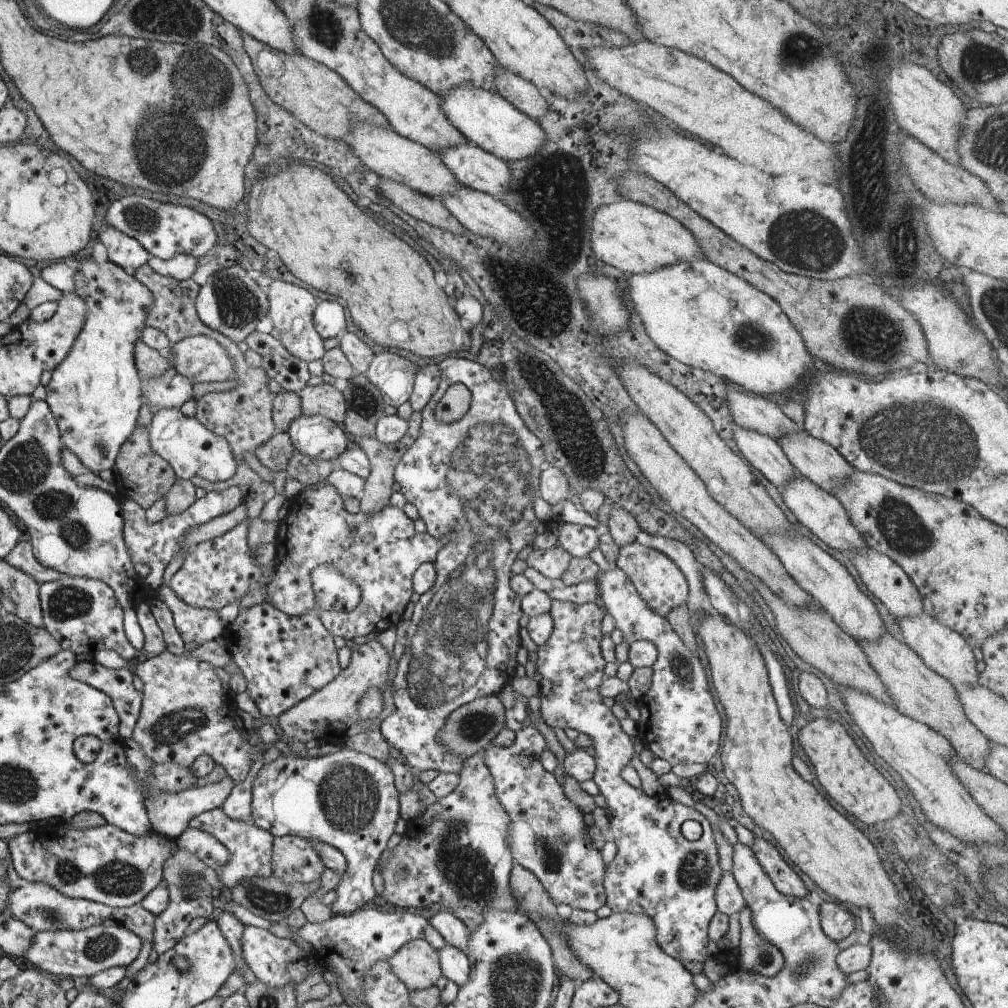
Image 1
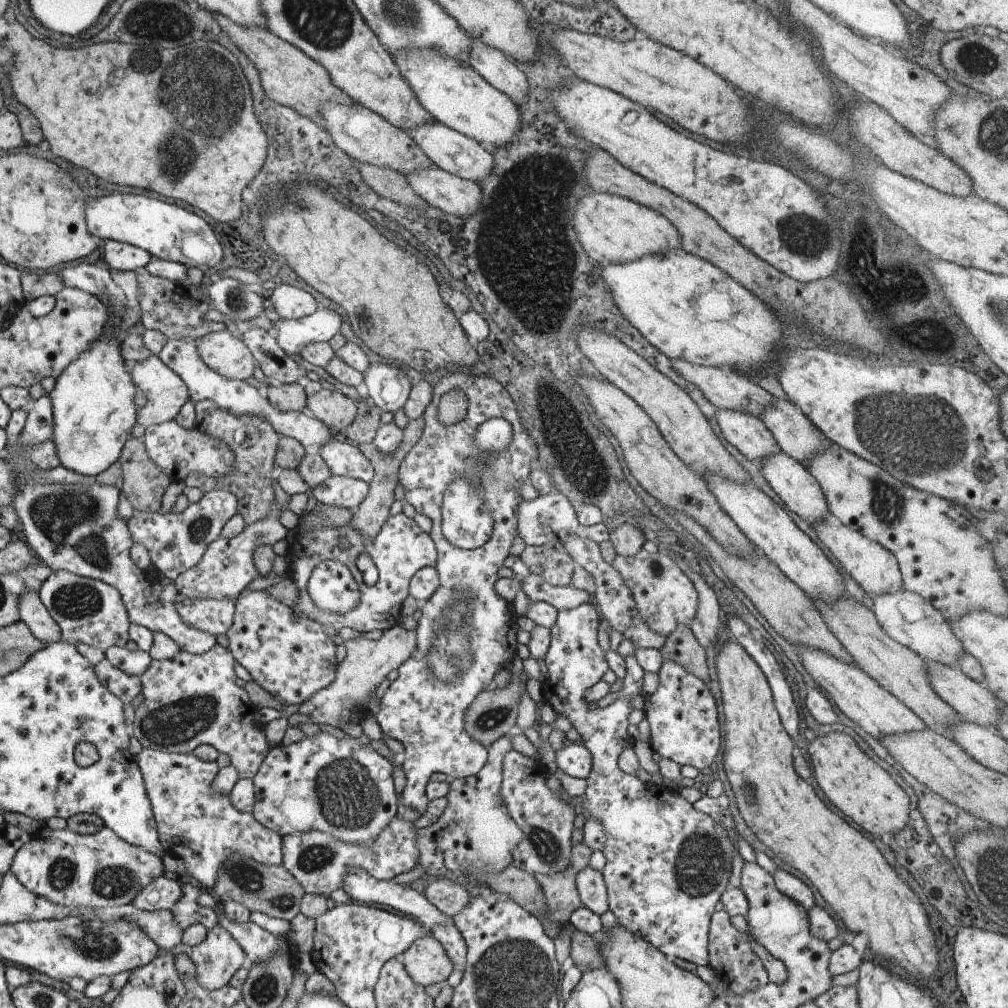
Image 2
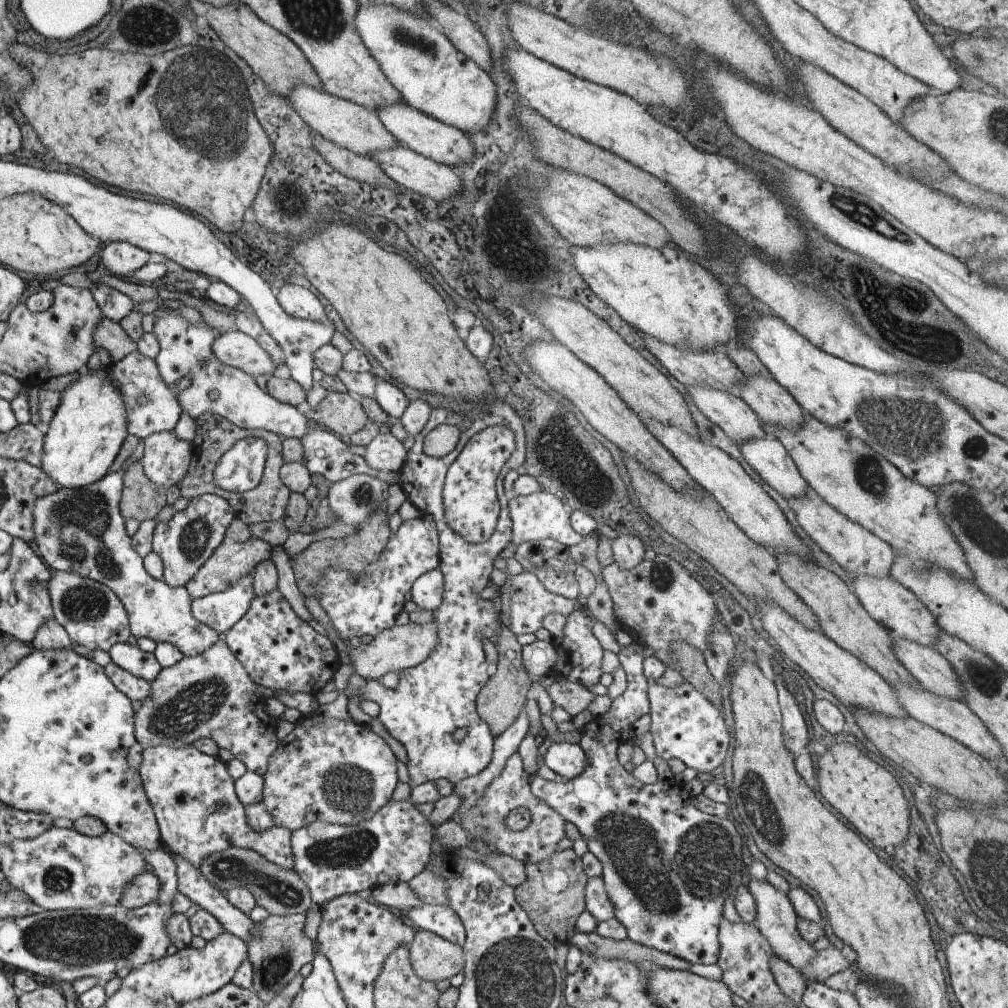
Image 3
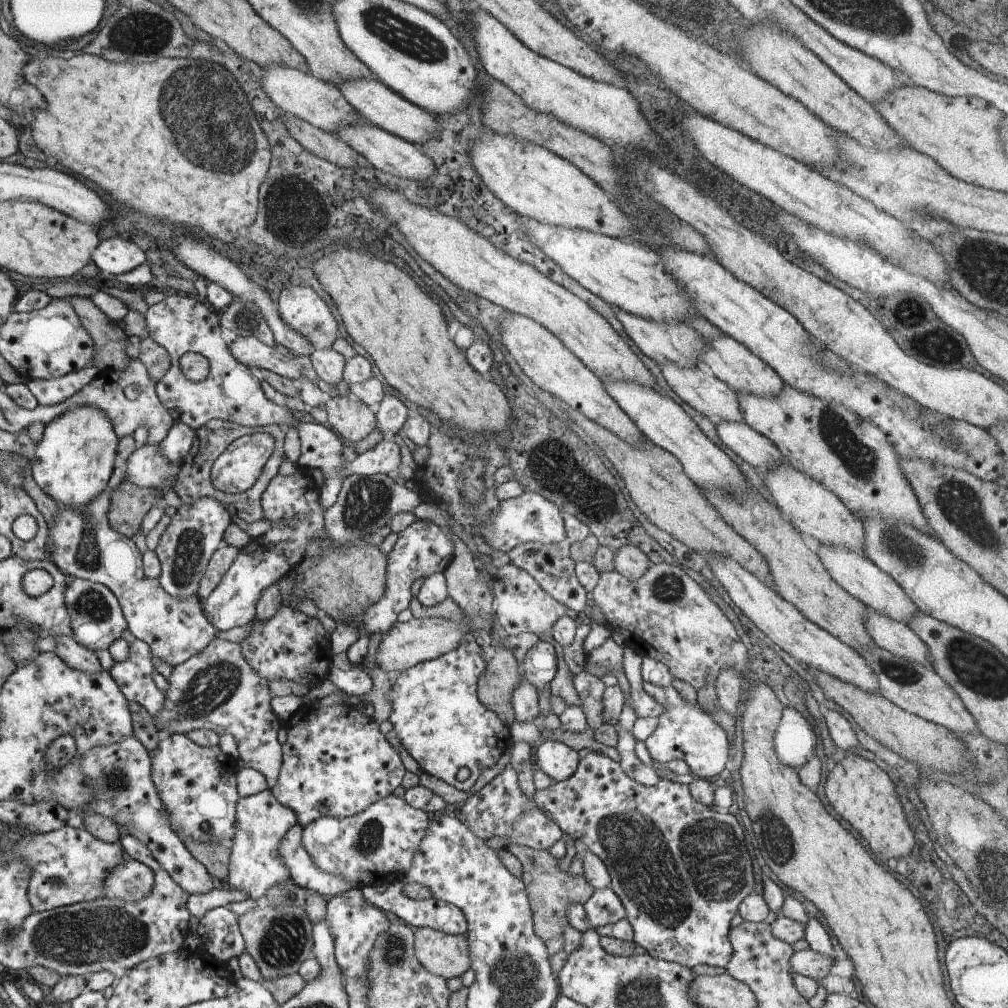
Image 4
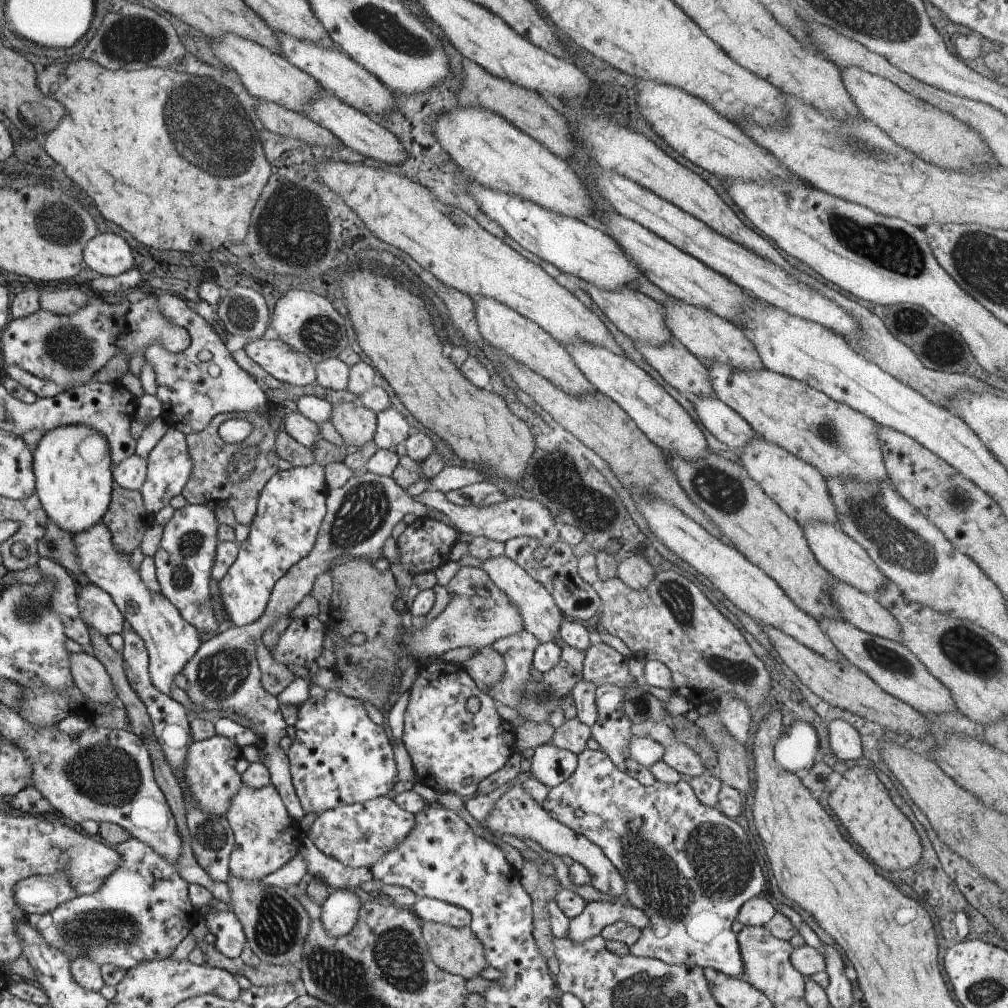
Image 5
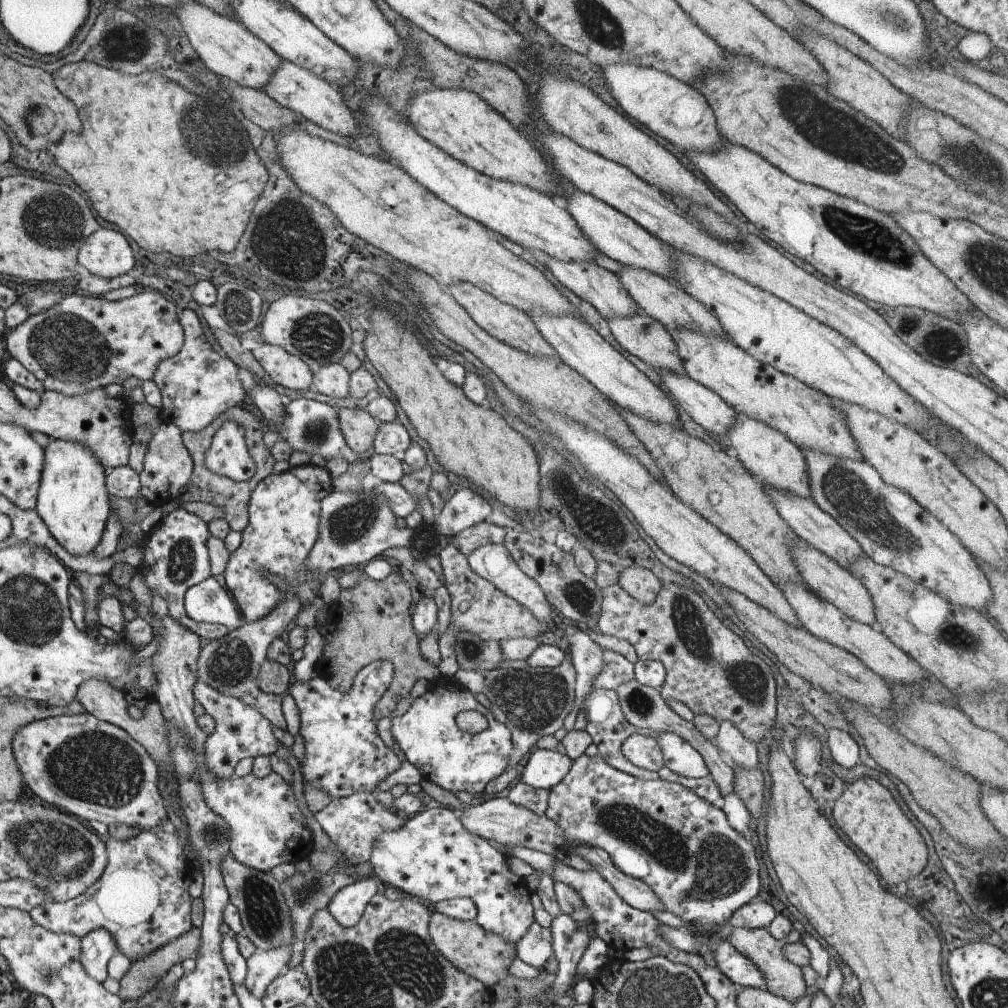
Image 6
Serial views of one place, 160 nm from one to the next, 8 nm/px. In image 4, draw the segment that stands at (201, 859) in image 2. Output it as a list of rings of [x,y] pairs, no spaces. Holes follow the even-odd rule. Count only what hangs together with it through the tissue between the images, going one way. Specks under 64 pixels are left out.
[[[186,735],[162,737],[152,755],[152,779],[161,797],[165,815],[183,842],[230,844],[237,834],[237,789],[239,762],[220,747],[202,748]],[[296,824],[286,834],[279,848],[282,864],[289,869],[290,878],[299,886],[326,898],[356,889],[341,876],[319,869],[301,841],[303,827]]]

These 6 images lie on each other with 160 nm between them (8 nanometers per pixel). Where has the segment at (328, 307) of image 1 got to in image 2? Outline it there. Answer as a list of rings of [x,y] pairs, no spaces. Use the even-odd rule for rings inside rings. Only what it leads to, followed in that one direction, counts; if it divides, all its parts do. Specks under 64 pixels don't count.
[[[322,305],[300,320],[286,320],[276,317],[272,325],[278,332],[277,343],[286,354],[299,354],[308,343],[329,341],[340,333],[342,318],[338,313]]]

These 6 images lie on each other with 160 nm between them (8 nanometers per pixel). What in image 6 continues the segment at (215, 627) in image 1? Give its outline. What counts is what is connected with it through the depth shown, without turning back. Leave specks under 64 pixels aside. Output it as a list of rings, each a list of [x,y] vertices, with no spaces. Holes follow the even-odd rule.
[[[318,461],[291,467],[286,472],[272,472],[253,490],[248,526],[241,532],[240,546],[230,555],[224,575],[226,588],[240,606],[246,622],[268,616],[283,597],[272,581],[274,576],[287,582],[288,588],[299,596],[302,606],[320,596],[323,581],[307,571],[305,560],[320,538],[322,500],[332,491],[333,479],[326,466]]]

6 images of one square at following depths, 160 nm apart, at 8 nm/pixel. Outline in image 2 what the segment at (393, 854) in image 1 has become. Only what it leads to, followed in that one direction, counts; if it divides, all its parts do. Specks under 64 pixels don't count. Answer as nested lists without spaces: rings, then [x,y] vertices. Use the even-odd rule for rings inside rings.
[[[514,726],[510,734],[494,741],[487,748],[487,761],[477,773],[450,780],[445,811],[433,825],[417,830],[417,848],[420,850],[417,864],[424,868],[421,878],[425,887],[437,879],[448,879],[463,886],[470,894],[476,887],[489,888],[476,880],[474,874],[480,871],[499,873],[513,861],[513,852],[523,839],[523,832],[507,811],[507,804],[500,794],[500,785],[503,758],[513,750],[511,736],[516,732],[521,730]],[[469,869],[473,872],[472,876],[466,873]]]

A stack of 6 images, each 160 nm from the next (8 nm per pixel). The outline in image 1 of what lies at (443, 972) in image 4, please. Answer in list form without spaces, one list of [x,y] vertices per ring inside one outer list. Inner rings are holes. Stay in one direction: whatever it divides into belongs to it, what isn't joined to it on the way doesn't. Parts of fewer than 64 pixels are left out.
[[[416,939],[405,944],[388,961],[397,977],[410,991],[430,988],[442,976],[438,952],[424,939]]]

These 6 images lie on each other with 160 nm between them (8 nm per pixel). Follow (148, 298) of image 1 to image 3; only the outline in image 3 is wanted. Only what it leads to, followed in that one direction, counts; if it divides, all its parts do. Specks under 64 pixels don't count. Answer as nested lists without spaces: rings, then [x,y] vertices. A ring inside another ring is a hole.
[[[110,364],[97,372],[87,372],[82,374],[78,380],[70,382],[68,387],[62,392],[62,402],[58,406],[53,420],[48,424],[48,432],[44,436],[44,448],[42,448],[42,458],[40,458],[40,468],[44,468],[46,474],[50,474],[56,482],[58,489],[62,488],[84,488],[88,484],[102,480],[108,475],[108,470],[114,462],[114,458],[120,452],[122,442],[126,440],[126,405],[122,402],[122,396],[118,392],[118,387],[108,380]]]

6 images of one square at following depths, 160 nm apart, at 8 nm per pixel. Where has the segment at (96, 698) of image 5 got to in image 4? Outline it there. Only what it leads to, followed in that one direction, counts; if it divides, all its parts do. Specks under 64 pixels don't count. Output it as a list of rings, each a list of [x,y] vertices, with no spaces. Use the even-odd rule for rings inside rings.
[[[56,635],[55,651],[63,661],[82,672],[95,673],[103,670],[101,661],[94,650],[78,644],[74,638],[68,635]]]

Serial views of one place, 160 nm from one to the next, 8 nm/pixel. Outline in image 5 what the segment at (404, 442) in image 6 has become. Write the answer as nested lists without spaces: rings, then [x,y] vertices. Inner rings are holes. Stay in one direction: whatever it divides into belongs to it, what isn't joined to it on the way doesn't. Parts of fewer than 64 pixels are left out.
[[[394,406],[378,413],[378,428],[374,440],[380,449],[396,450],[412,432],[408,420]]]

